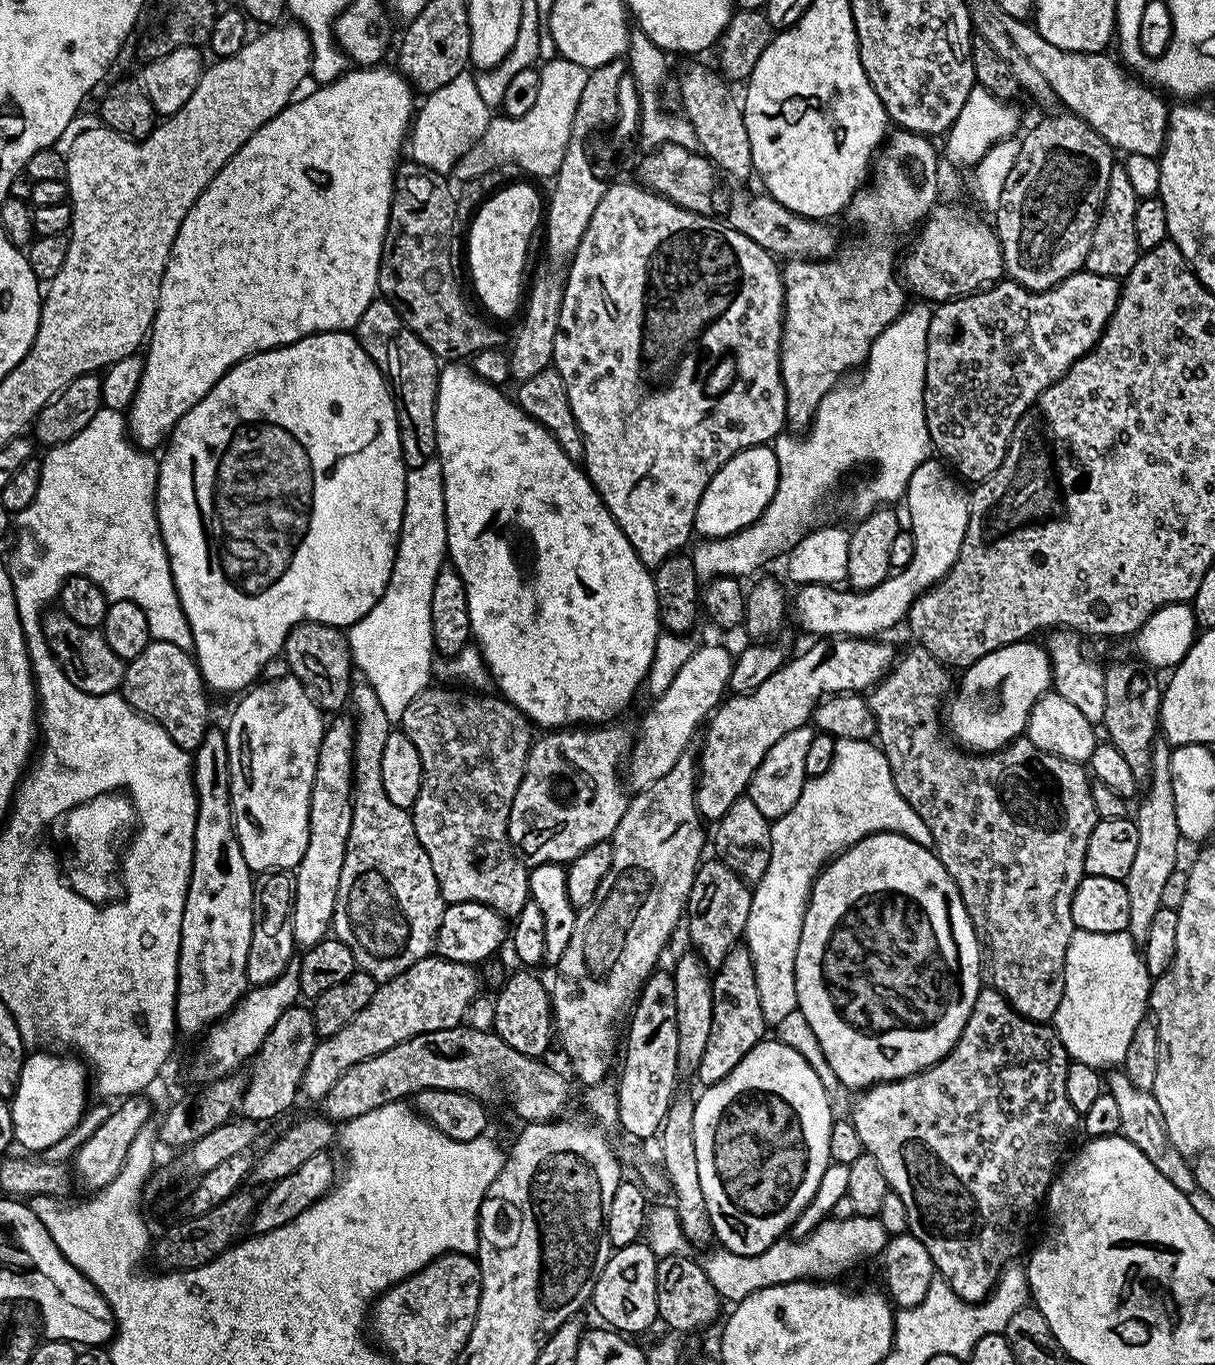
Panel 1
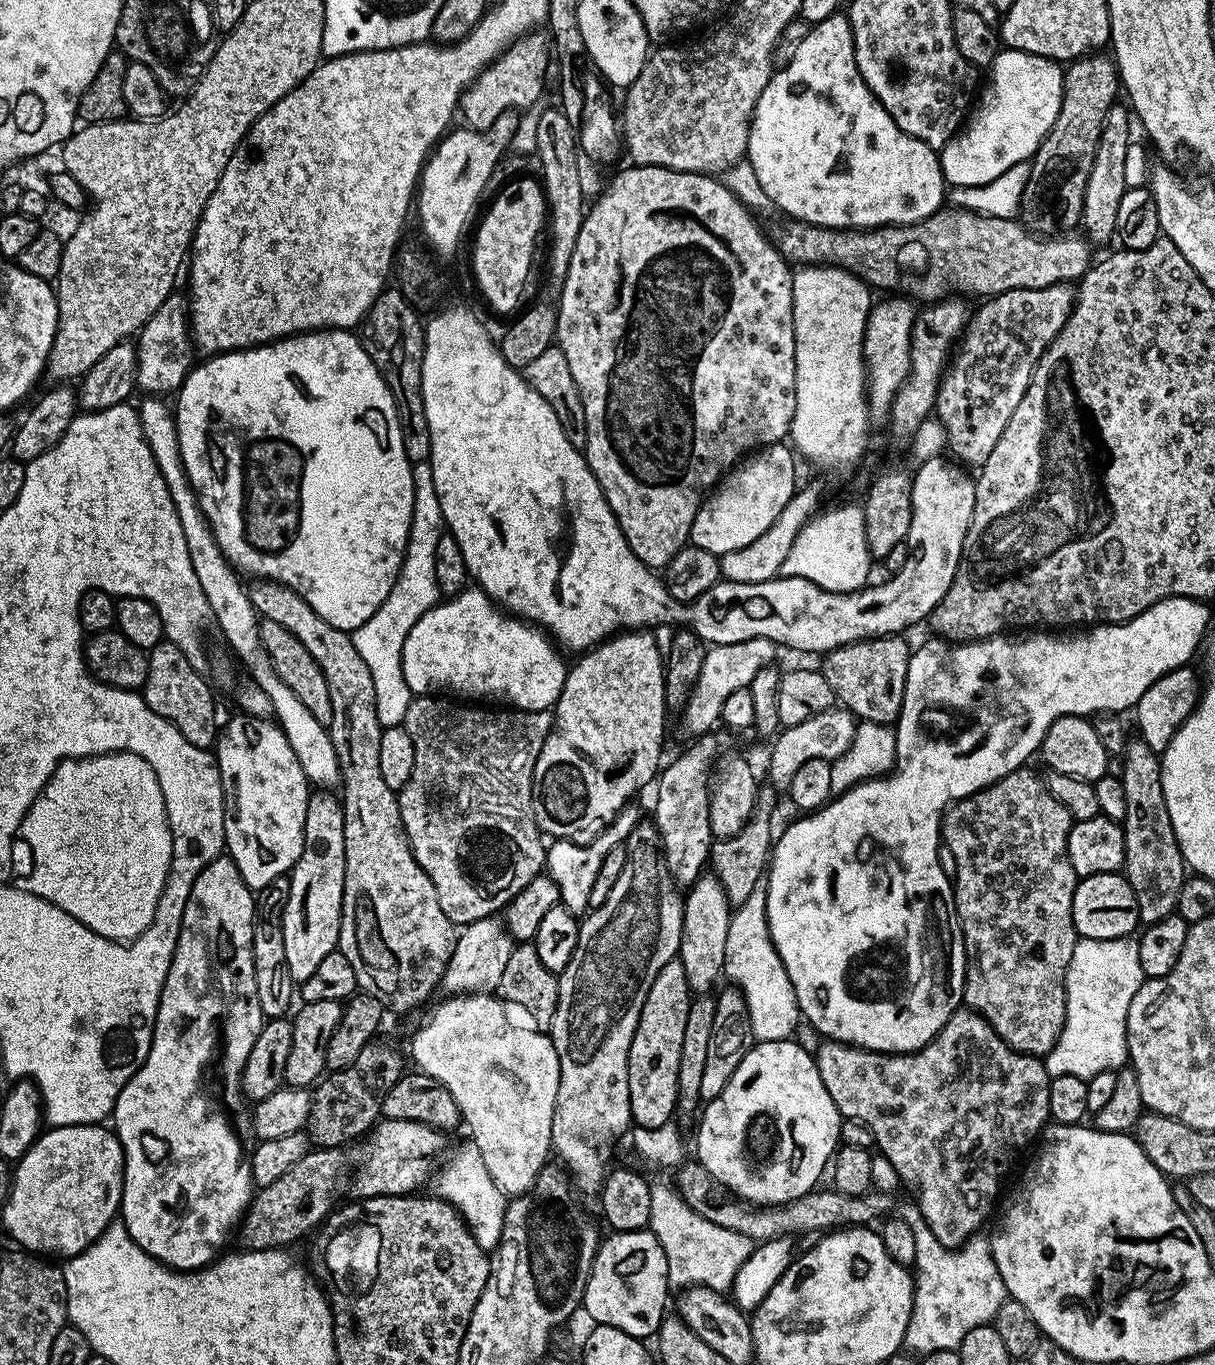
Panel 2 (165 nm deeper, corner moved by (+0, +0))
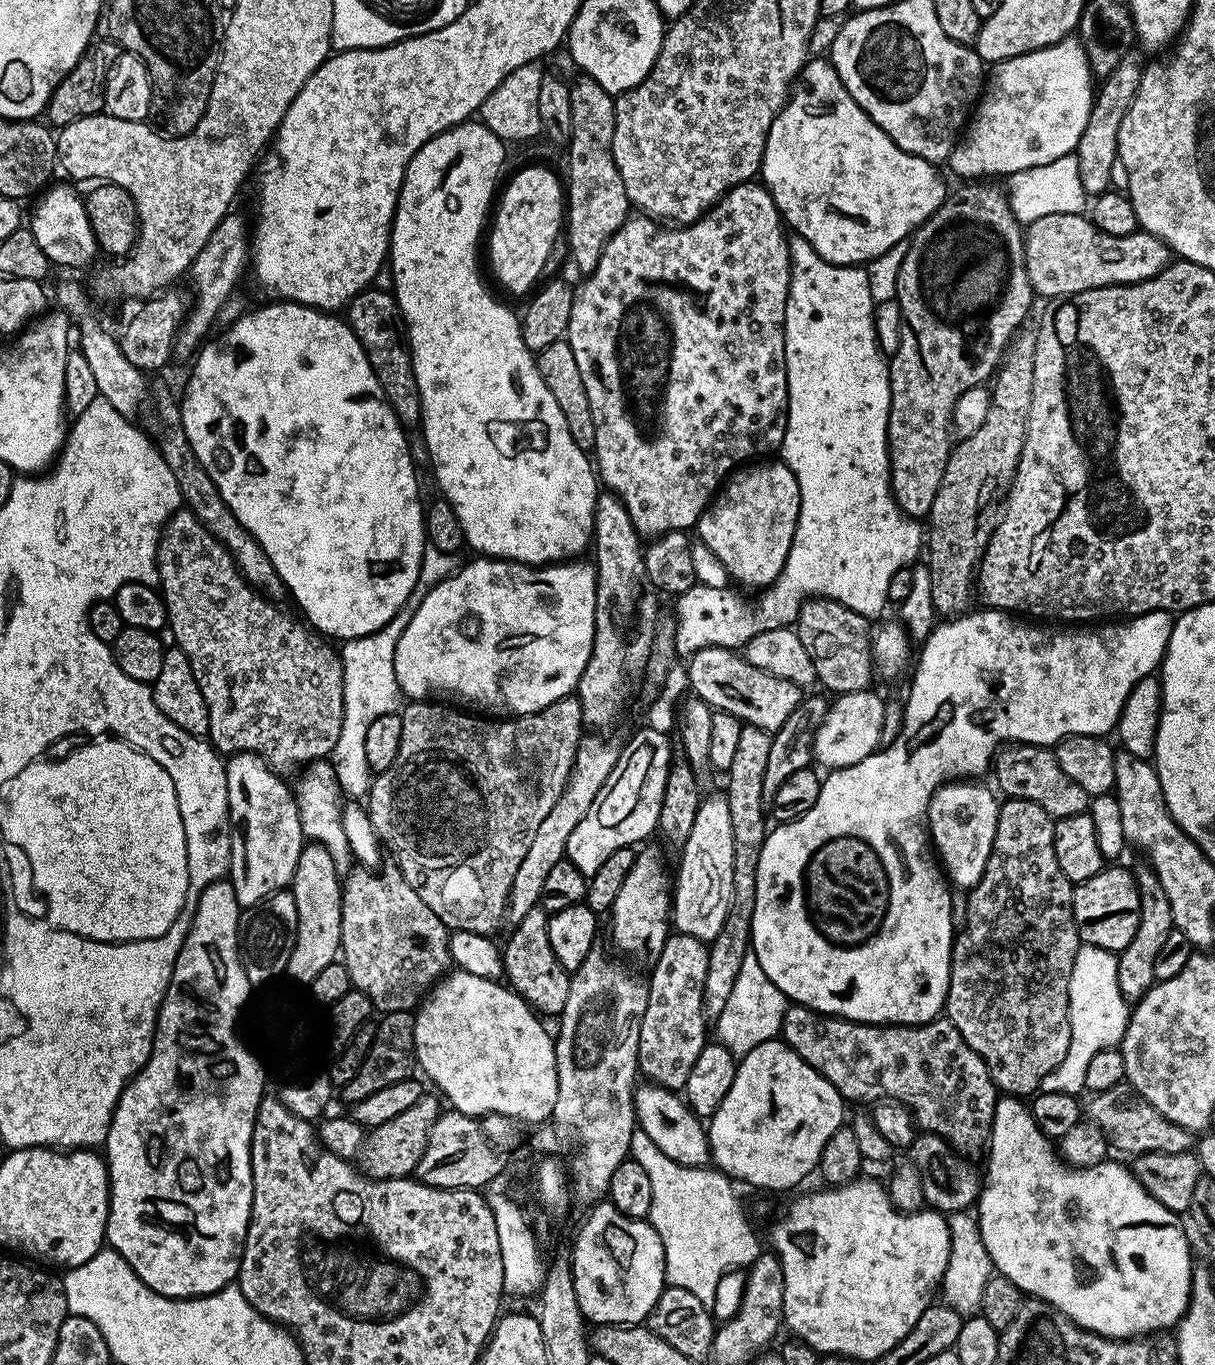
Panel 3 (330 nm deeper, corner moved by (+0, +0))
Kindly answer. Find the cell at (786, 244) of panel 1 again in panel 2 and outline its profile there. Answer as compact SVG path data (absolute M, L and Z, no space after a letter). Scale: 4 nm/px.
M953 206L939 208L934 214L930 214L930 218L920 220L916 224L897 224L867 230L823 228L817 224L802 224L793 219L784 223L788 224L777 230L774 243L785 260L793 265L845 268L873 289L897 288L900 291L897 293L913 301L946 300L957 294L964 294L960 292L969 292L972 296L980 296L979 298L991 298L999 292L1019 288L1045 288L1076 282L1089 271L1094 260L1091 252L1093 249L1083 235L1037 234L1028 231L1019 219L994 218L981 212Z

